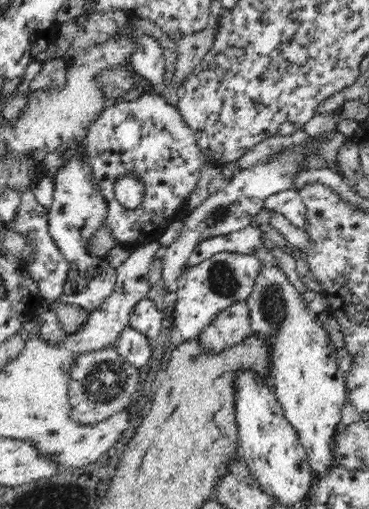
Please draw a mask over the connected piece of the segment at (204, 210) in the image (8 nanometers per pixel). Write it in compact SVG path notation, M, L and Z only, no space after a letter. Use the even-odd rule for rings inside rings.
M315 136L300 146L292 147L276 154L264 163L241 169L235 177L228 180L228 184L216 194L202 202L192 213L185 214L185 225L181 230L182 236L175 238L175 241L167 247L166 255L162 259L162 280L166 292L176 290L178 278L182 275L184 266L187 264L192 252L197 248L197 243L210 239L211 237L230 234L241 228L250 225L253 218L266 208L265 200L277 192L293 188L295 174L307 168L303 160L308 155L317 155L324 137Z

